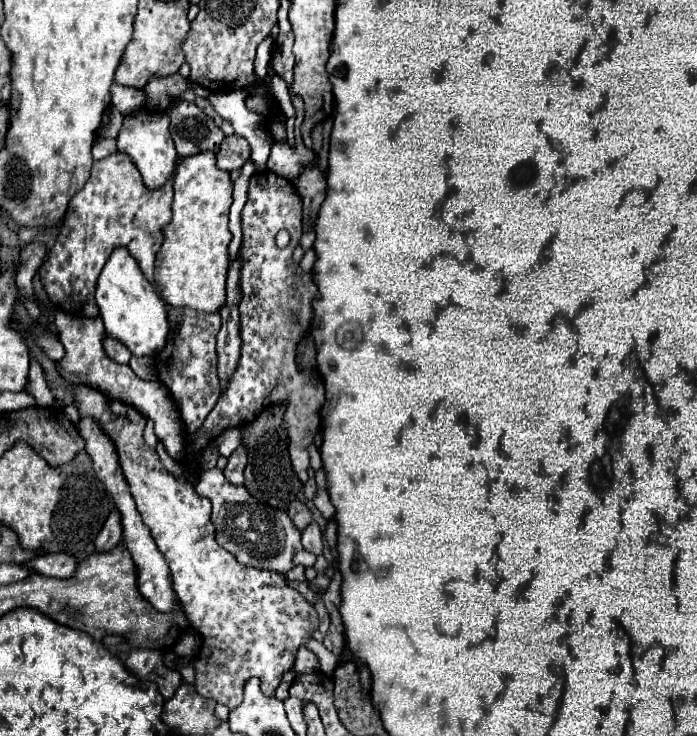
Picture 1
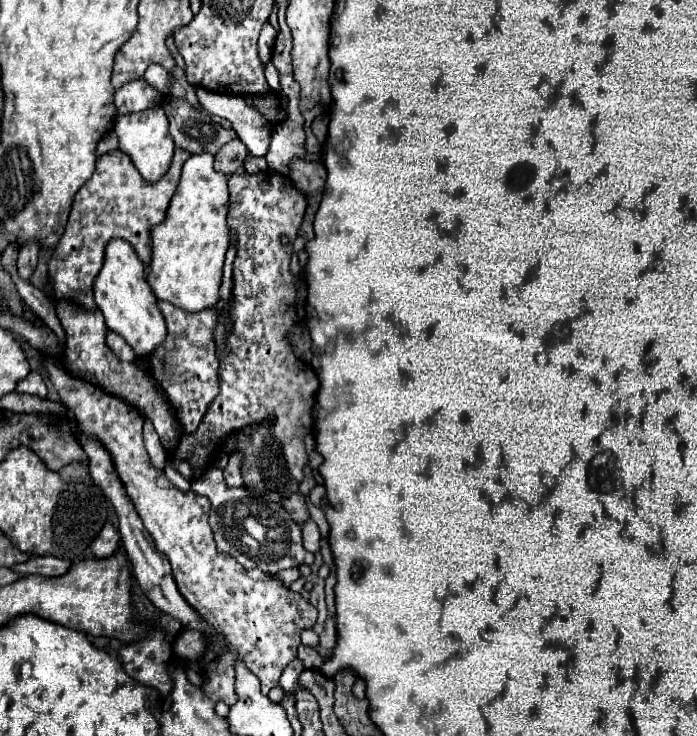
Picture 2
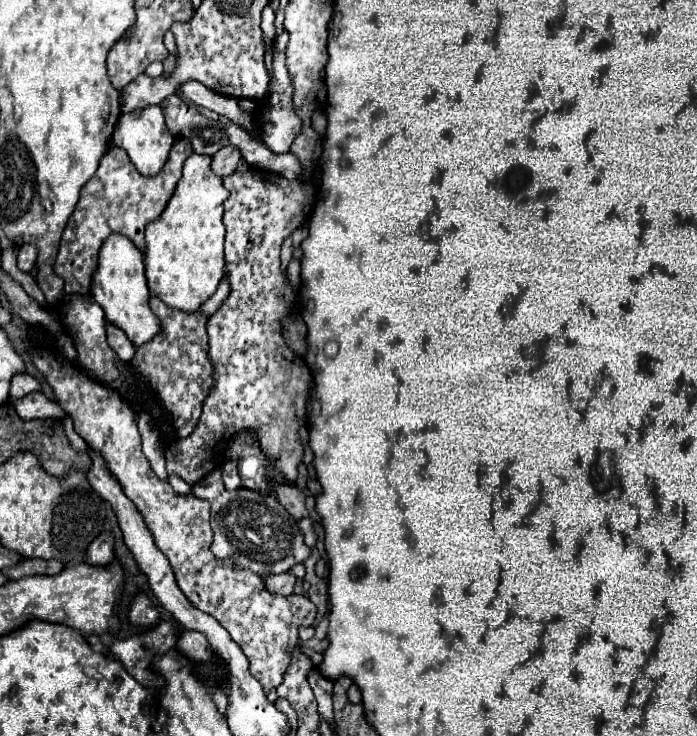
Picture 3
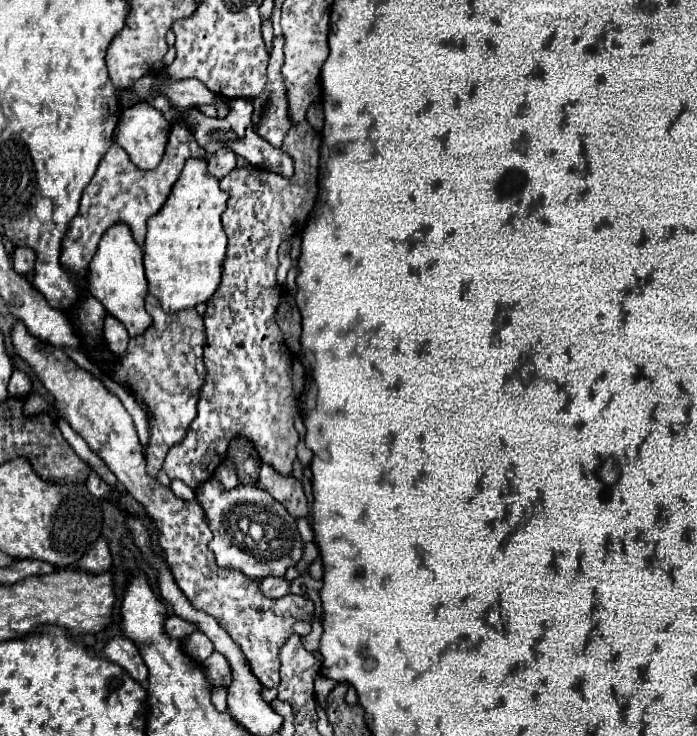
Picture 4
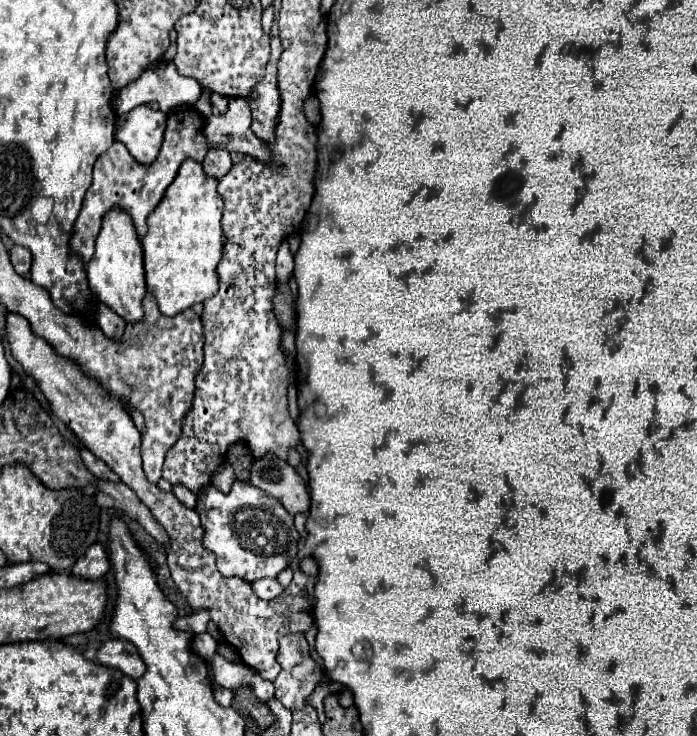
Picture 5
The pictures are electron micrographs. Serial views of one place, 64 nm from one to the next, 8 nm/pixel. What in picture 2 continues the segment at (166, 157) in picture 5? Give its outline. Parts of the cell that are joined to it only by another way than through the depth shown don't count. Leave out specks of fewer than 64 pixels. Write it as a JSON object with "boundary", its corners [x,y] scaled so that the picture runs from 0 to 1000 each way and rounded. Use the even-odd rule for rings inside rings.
{"boundary":[[[253,201],[241,234],[221,250],[198,239],[189,217],[175,204],[146,209],[135,239],[115,255],[103,277],[95,313],[69,356],[69,378],[77,386],[80,405],[103,405],[121,418],[135,418],[132,383],[146,364],[149,337],[158,323],[184,326],[207,361],[215,359],[215,310],[238,296],[241,274],[255,253],[261,223],[273,215],[267,204]]]}

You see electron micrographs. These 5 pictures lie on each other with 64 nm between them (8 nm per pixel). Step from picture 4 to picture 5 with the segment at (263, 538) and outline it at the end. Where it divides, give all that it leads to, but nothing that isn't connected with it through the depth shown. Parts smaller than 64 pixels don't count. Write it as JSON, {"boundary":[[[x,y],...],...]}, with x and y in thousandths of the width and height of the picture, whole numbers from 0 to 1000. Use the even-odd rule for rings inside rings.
{"boundary":[[[339,652],[330,671],[319,671],[316,666],[310,666],[301,658],[298,663],[287,666],[281,696],[284,696],[284,701],[290,707],[290,717],[293,717],[290,739],[296,747],[310,753],[313,774],[321,783],[341,783],[341,785],[350,785],[356,791],[364,791],[373,785],[393,785],[425,755],[425,739],[428,739],[430,728],[428,728],[428,720],[422,717],[419,698],[413,698],[413,693],[396,677],[379,671],[373,663],[367,663],[356,655]]]}

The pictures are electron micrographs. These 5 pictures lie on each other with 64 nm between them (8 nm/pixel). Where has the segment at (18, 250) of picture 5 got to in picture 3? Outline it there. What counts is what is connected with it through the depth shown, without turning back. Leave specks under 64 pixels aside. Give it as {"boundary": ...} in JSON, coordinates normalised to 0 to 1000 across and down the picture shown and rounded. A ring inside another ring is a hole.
{"boundary":[[[34,332],[29,334],[29,342],[26,342],[26,364],[32,370],[43,370],[46,361],[52,359],[52,337],[46,332]]]}

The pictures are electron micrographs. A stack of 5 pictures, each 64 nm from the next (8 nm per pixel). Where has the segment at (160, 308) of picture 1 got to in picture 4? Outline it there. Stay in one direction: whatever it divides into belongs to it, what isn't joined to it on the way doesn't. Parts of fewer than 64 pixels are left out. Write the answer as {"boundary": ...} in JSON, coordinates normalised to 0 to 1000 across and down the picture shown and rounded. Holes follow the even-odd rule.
{"boundary":[[[178,302],[161,304],[149,315],[126,370],[129,370],[126,394],[152,418],[152,424],[172,432],[181,448],[187,451],[187,457],[207,451],[212,446],[215,429],[207,421],[207,405],[212,399],[212,391],[209,391],[209,375],[204,361],[204,337],[192,329],[189,313]]]}

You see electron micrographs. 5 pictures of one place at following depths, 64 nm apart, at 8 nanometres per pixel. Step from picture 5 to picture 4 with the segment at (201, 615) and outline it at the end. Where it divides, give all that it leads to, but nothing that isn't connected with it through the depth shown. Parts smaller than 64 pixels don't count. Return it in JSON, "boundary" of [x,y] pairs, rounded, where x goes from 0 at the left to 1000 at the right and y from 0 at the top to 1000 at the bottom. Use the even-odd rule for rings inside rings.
{"boundary":[[[247,834],[247,837],[238,842],[238,859],[241,859],[247,867],[264,867],[264,864],[281,859],[281,856],[284,856],[281,848],[275,848],[275,845],[270,845],[270,842],[261,842],[261,840],[255,840],[253,834]]]}

